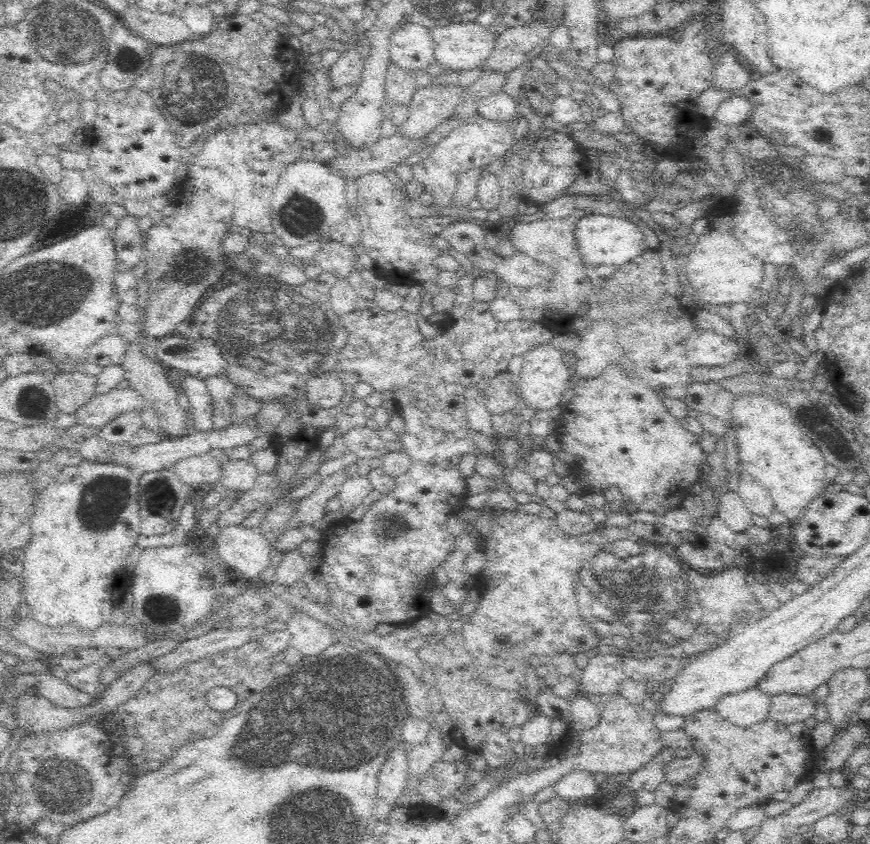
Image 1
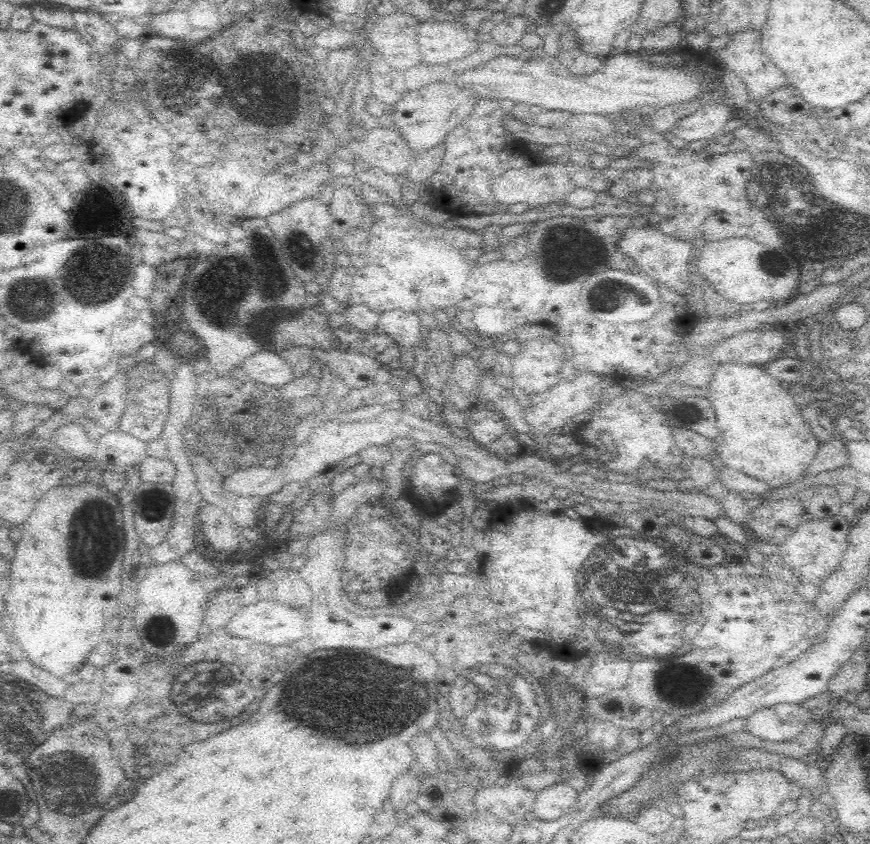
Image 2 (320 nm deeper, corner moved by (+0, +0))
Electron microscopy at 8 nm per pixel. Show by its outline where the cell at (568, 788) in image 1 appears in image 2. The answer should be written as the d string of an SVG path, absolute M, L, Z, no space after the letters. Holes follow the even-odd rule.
M578 782L558 783L541 790L533 802L530 816L541 821L552 821L566 815L579 794L579 789L572 790L570 786L578 788Z

